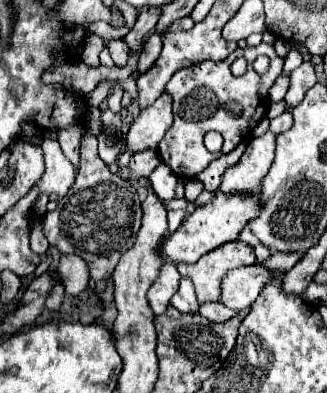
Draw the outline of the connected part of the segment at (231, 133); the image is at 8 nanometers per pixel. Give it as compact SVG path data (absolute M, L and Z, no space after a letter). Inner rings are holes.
M262 42L258 46L236 48L232 56L228 56L222 62L202 62L198 66L182 68L180 72L176 72L166 84L166 92L174 98L174 124L158 144L162 162L166 162L176 176L194 178L200 172L204 172L214 158L218 158L220 154L232 152L244 138L252 134L258 122L266 118L268 90L274 84L274 80L280 76L282 66L284 66L284 60L274 52L274 46ZM260 54L266 54L272 60L270 70L264 76L256 74L252 68L254 58ZM238 56L244 56L248 60L248 70L244 76L236 78L230 72L230 64ZM208 130L216 130L224 136L224 146L218 154L208 152L204 146L204 134Z

